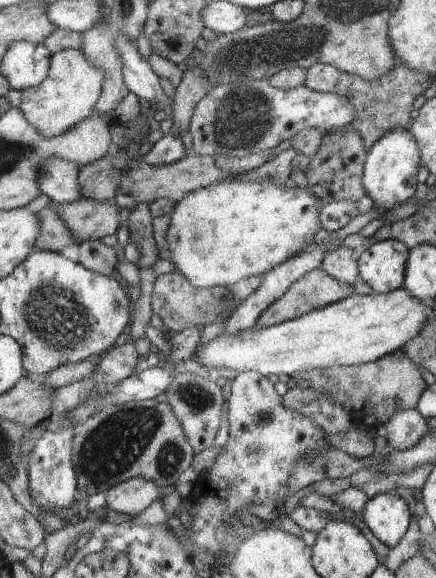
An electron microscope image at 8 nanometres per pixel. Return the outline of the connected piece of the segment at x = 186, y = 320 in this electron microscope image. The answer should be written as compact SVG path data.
M177 272L160 275L154 285L152 295L153 313L162 321L162 329L170 335L187 327L197 327L199 331L215 321L225 321L235 311L237 305L231 301L229 289L223 286L195 289L186 277Z

